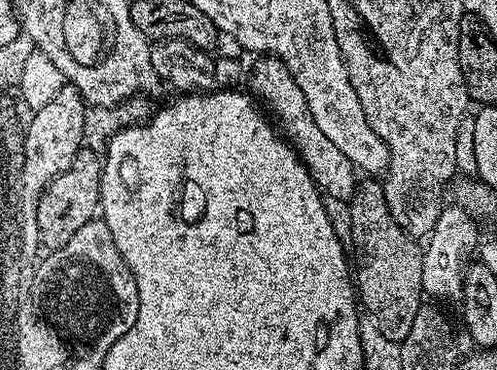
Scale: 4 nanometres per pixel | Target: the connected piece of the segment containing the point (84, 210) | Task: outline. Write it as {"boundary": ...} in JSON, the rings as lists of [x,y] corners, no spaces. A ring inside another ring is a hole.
{"boundary":[[[82,146],[71,168],[58,176],[42,193],[38,202],[37,224],[41,234],[40,243],[44,249],[48,251],[61,249],[80,227],[96,217],[100,209],[102,167],[100,153]]]}

